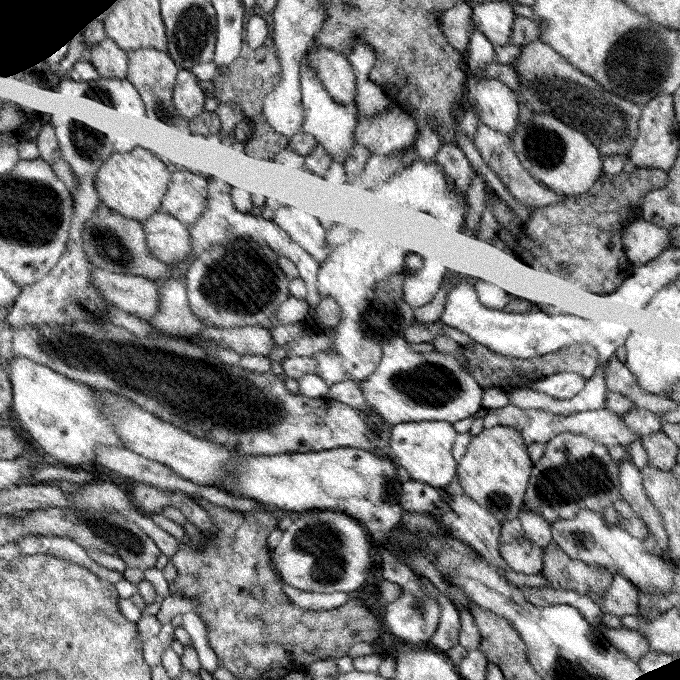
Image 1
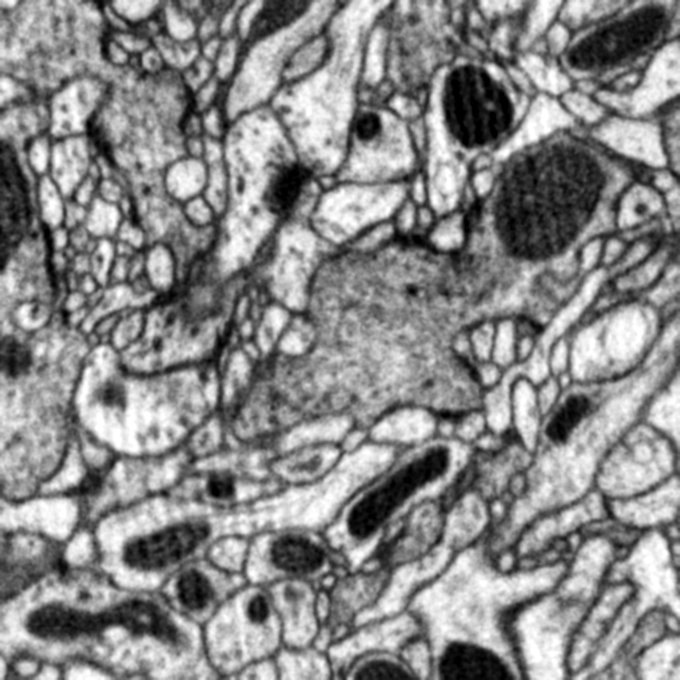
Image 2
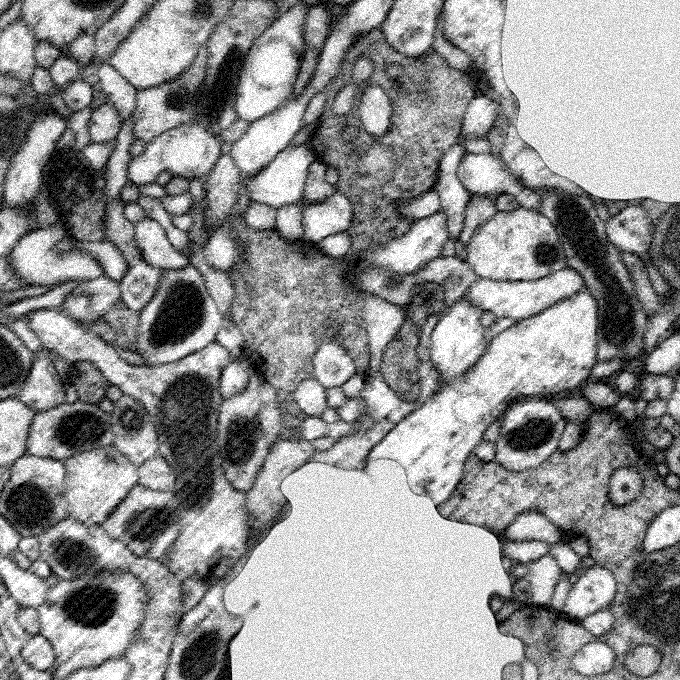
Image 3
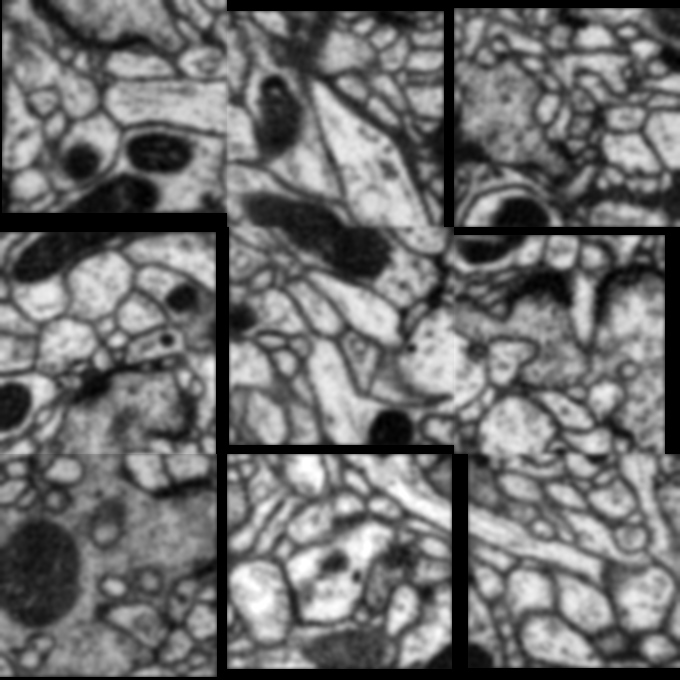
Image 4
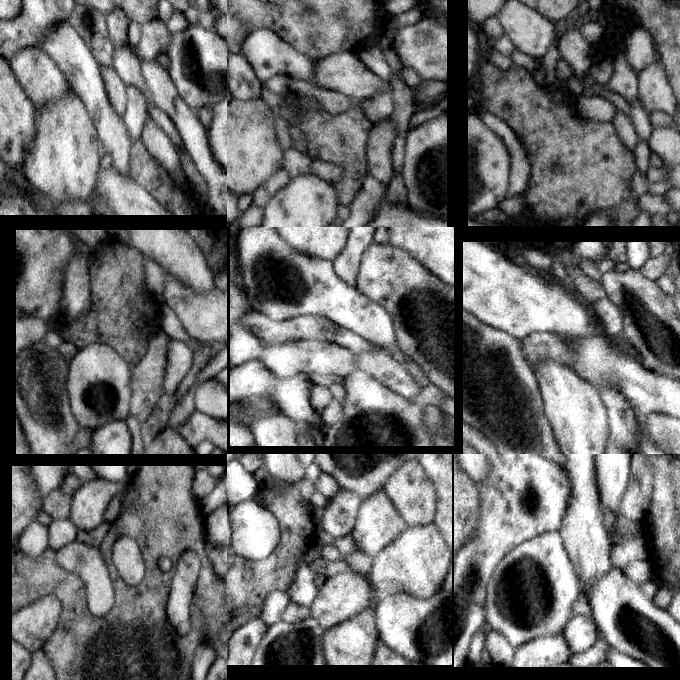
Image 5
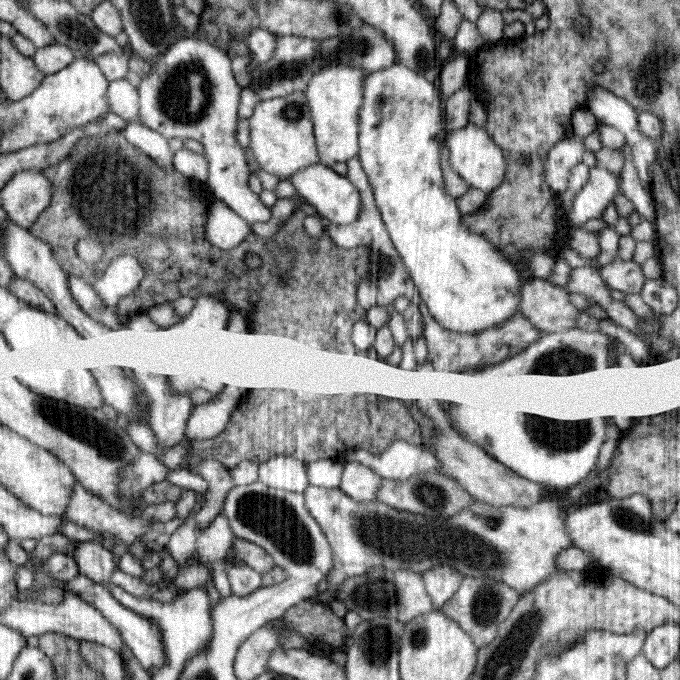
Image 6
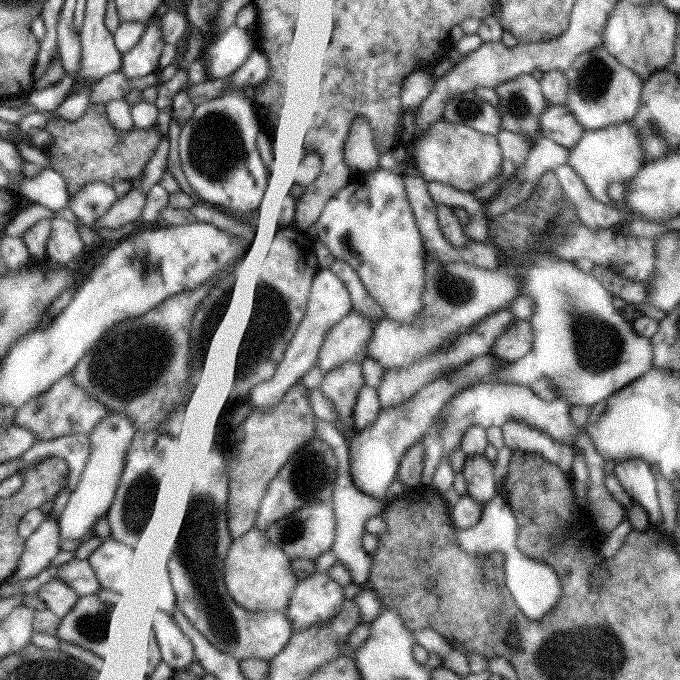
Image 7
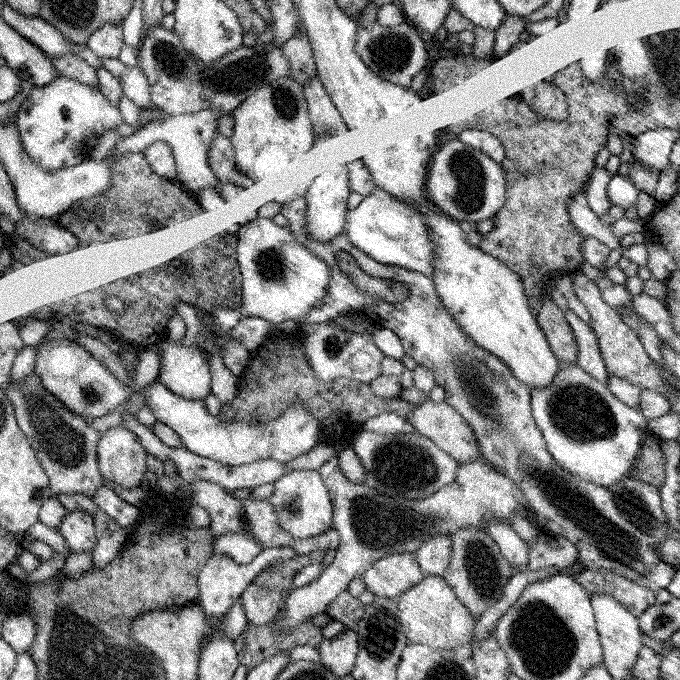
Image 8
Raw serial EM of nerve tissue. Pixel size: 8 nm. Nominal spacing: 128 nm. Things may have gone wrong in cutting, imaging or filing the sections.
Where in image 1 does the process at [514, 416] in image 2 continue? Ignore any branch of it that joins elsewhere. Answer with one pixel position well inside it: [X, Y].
[528, 335]

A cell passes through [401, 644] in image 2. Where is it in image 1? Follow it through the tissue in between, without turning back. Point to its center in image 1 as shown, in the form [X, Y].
[188, 99]

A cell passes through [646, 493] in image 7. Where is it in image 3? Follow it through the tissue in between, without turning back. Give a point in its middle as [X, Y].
[104, 123]

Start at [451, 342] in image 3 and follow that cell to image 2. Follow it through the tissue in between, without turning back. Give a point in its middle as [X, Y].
[347, 211]

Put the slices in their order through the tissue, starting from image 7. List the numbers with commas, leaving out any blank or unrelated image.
7, 4, 5, 1, 8, 3, 6, 2

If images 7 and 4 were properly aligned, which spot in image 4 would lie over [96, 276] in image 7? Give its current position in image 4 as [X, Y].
[349, 101]

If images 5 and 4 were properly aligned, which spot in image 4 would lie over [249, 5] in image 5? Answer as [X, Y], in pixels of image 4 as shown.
[650, 403]

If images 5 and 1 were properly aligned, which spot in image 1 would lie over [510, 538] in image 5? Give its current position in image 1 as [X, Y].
[74, 257]

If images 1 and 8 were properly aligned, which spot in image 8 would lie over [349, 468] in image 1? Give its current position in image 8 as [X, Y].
[392, 240]

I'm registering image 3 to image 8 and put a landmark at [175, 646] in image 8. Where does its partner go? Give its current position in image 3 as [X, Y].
[23, 231]

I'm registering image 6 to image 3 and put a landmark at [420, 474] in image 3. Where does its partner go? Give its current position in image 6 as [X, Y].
[477, 276]

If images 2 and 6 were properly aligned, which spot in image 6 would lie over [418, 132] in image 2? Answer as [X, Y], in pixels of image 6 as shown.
[249, 118]

